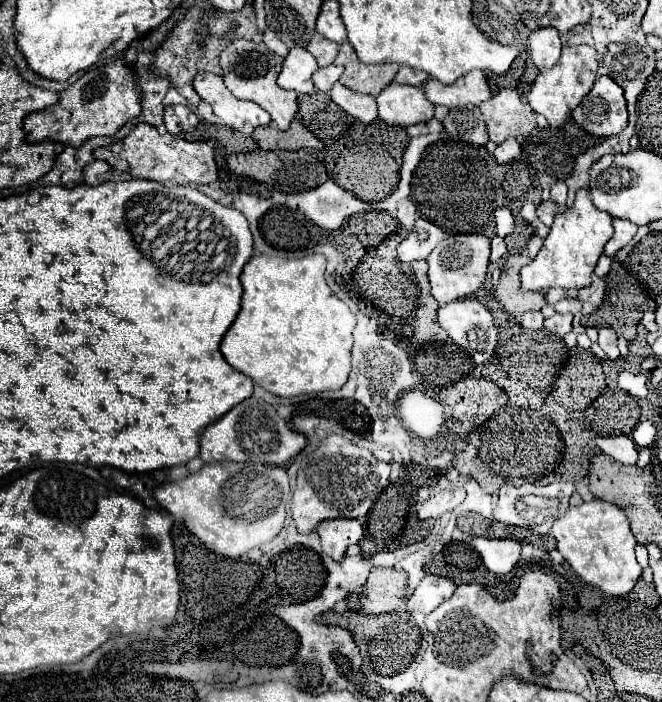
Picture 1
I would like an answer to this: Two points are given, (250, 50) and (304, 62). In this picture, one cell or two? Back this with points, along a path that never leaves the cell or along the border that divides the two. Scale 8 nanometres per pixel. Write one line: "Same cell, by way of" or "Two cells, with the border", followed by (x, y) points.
Two cells, with the border (284, 58), (282, 69), (279, 73), (277, 83), (283, 89), (294, 91), (298, 95)

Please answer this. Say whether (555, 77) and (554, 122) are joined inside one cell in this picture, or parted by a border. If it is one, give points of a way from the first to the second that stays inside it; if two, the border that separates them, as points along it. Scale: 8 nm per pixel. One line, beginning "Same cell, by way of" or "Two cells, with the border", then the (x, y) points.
Same cell, by way of (550, 87), (558, 101)

